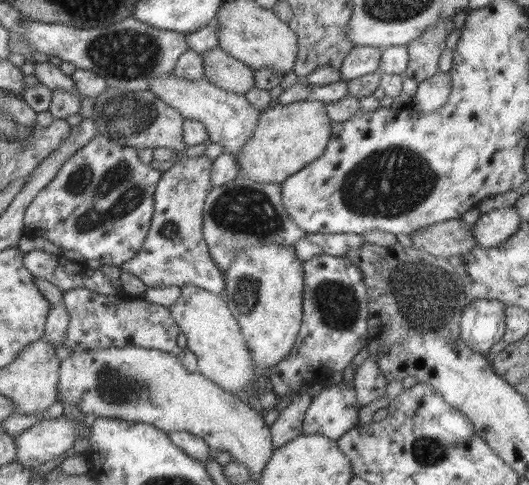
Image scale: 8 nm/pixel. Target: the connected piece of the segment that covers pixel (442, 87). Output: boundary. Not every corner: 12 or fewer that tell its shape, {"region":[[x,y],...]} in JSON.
{"region":[[448,72],[418,83],[410,107],[433,113],[451,92]]}

